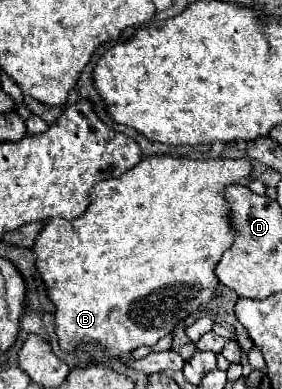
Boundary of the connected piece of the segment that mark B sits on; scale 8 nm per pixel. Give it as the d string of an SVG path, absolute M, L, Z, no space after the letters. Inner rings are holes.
M148 156L120 178L94 184L92 202L80 218L48 220L34 244L34 252L36 268L56 306L60 348L74 350L78 342L94 340L100 342L108 354L122 356L140 346L156 344L172 332L178 322L208 304L220 284L216 266L236 238L224 190L250 176L252 162L248 158L190 160Z

